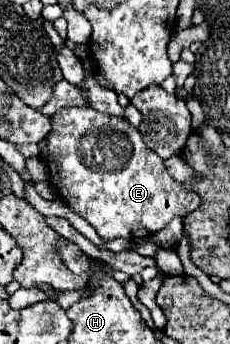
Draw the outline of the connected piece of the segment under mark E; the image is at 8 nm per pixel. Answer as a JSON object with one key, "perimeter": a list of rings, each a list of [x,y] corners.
{"perimeter":[[[85,106],[55,112],[51,116],[51,124],[51,134],[39,144],[41,158],[47,160],[51,172],[51,182],[59,190],[63,202],[71,206],[79,216],[83,216],[103,240],[125,238],[129,242],[135,242],[153,236],[155,232],[165,228],[175,216],[185,218],[201,206],[199,194],[185,192],[181,184],[169,176],[165,160],[145,146],[139,130],[131,126],[125,118],[115,118]]]}

